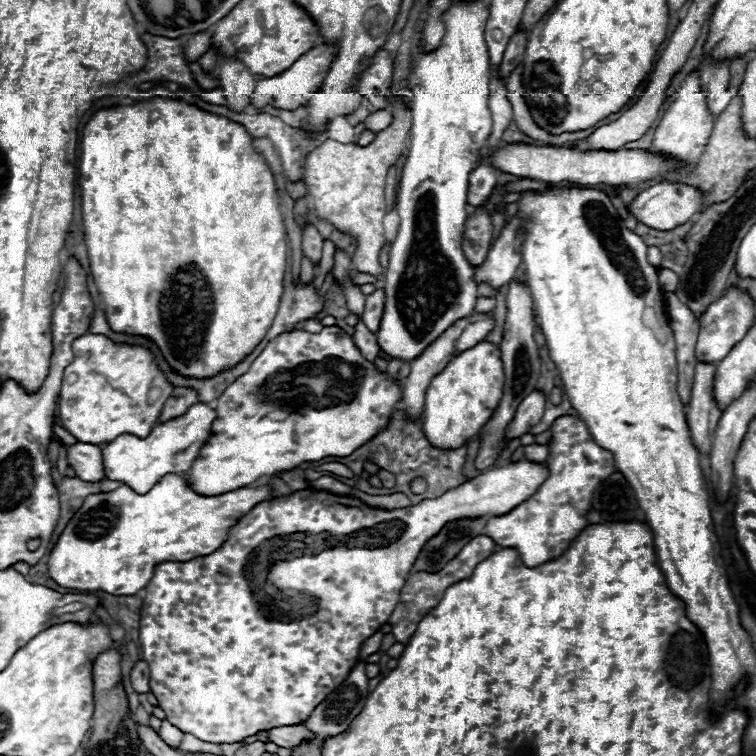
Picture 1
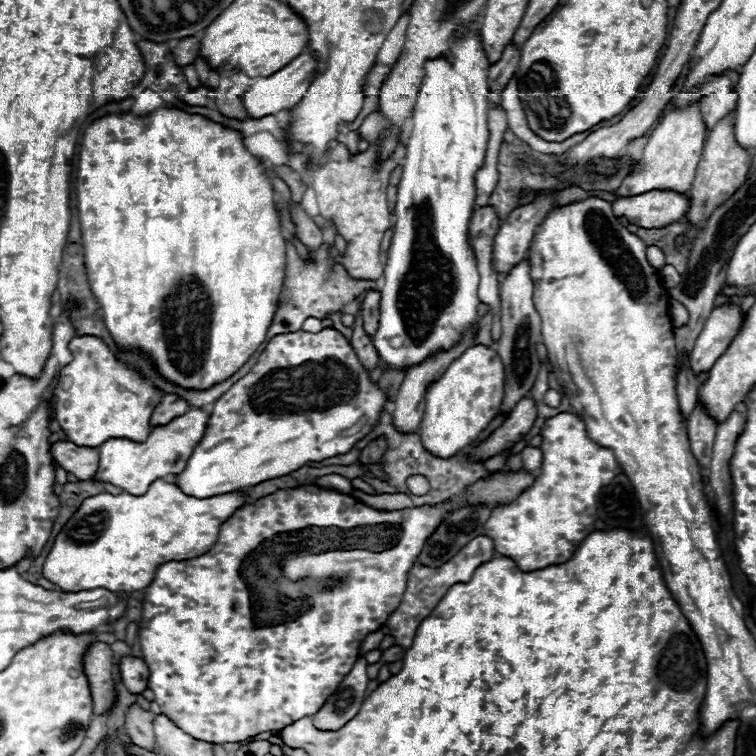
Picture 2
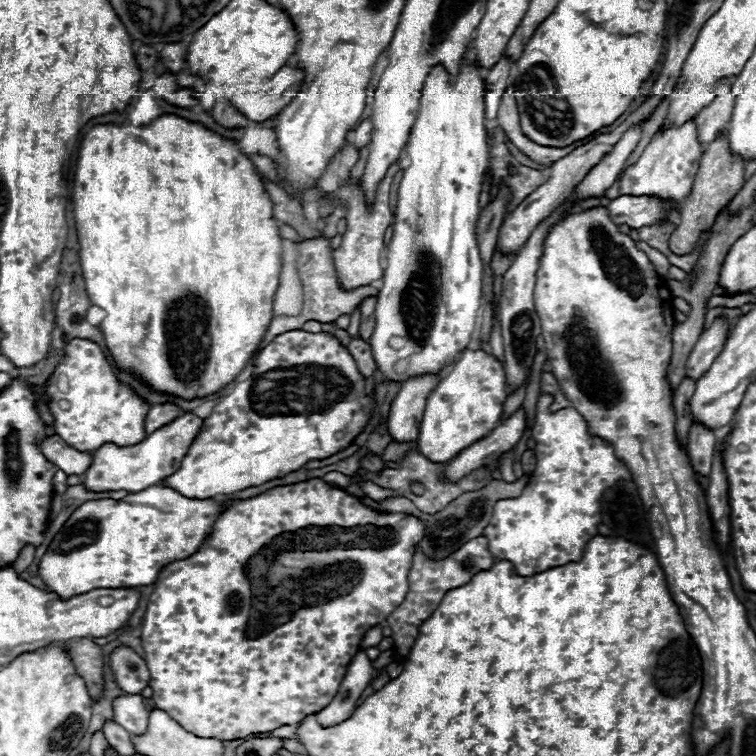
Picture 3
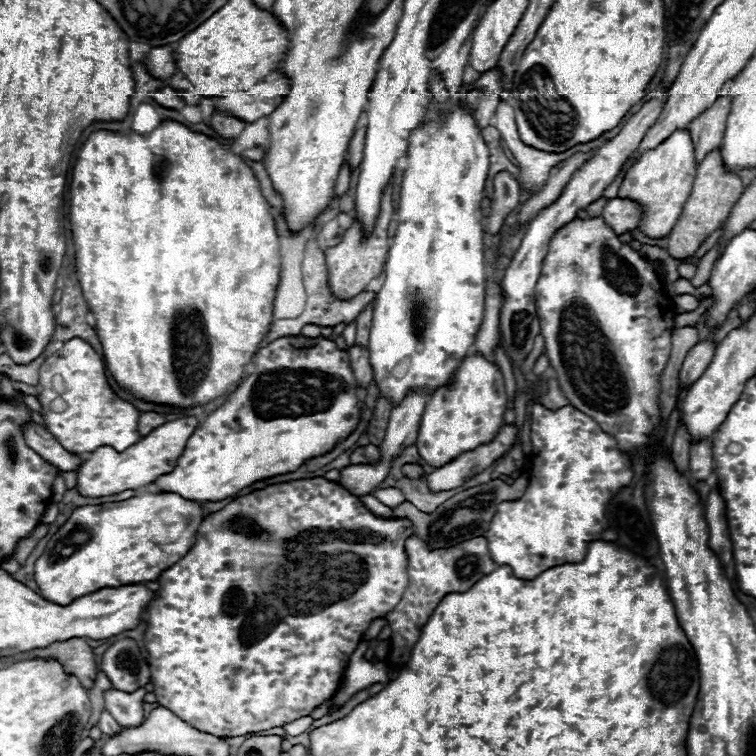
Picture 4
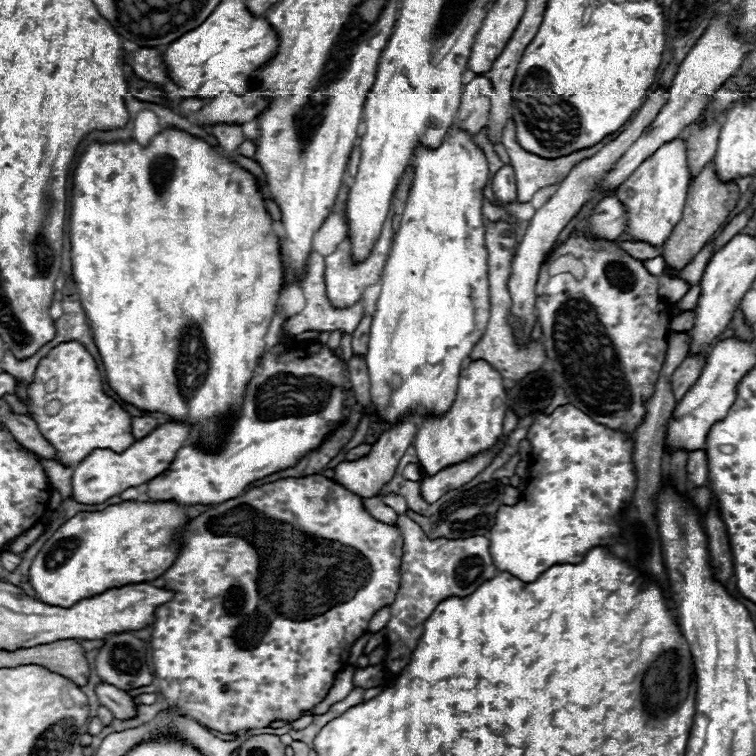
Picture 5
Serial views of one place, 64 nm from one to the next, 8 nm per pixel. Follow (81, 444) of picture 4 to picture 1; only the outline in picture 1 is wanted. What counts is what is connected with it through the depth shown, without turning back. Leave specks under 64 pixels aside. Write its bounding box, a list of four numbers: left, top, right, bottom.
[58,334,172,444]

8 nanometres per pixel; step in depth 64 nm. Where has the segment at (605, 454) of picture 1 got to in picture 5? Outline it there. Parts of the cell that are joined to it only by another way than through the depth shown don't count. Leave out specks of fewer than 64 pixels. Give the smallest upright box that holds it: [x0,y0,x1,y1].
[490,404,634,582]

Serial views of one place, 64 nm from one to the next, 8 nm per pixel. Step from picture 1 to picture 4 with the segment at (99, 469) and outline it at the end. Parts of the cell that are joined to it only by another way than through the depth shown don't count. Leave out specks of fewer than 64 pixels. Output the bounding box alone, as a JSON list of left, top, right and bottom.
[22,422,84,470]

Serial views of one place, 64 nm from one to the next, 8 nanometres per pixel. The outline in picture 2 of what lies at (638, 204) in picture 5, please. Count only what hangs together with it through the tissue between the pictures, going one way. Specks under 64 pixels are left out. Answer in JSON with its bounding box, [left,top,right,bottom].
[616,104,706,197]

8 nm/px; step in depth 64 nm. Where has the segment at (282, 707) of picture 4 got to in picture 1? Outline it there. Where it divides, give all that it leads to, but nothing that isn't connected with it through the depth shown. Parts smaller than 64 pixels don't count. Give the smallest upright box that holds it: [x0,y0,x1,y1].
[140,460,546,744]

